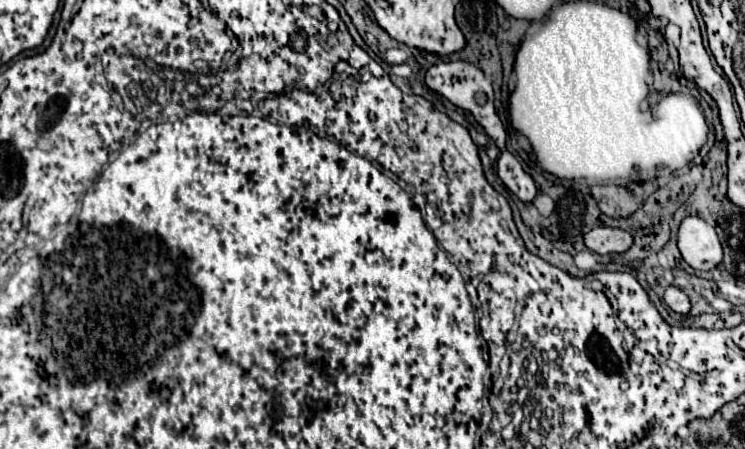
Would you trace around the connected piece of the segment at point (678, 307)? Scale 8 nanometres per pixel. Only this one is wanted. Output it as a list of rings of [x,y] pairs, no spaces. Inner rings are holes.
[[[667,287],[665,289],[665,295],[663,295],[663,299],[665,299],[665,303],[673,309],[673,311],[677,311],[677,313],[687,313],[689,311],[689,299],[687,299],[687,295],[679,289],[679,287]]]

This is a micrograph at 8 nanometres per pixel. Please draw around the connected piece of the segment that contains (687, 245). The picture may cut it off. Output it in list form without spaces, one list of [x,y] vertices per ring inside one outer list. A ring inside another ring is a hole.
[[[689,215],[683,219],[677,233],[677,247],[685,263],[699,271],[709,271],[723,259],[723,249],[715,229],[699,217]]]

